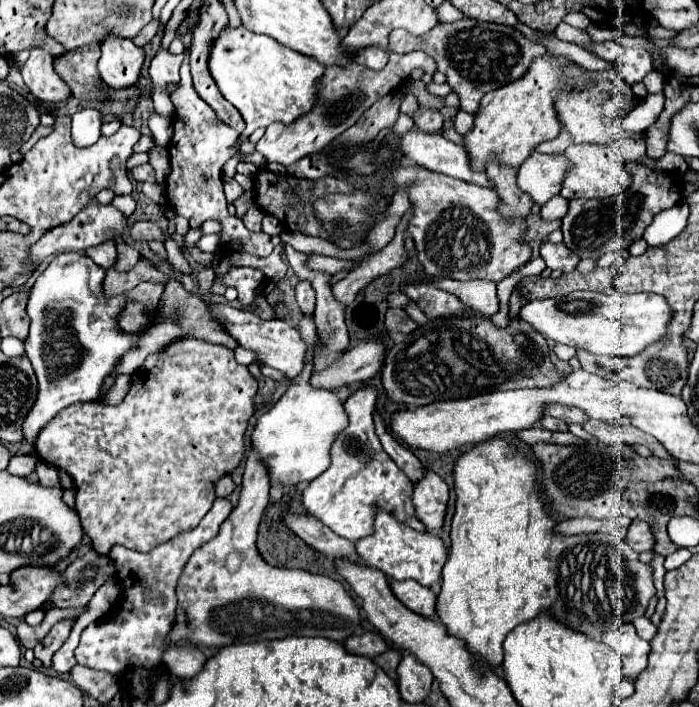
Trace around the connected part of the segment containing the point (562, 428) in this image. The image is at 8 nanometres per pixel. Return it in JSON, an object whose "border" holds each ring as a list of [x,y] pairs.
{"border":[[[544,416],[542,422],[540,422],[546,430],[552,430],[552,432],[568,432],[568,424],[558,420],[558,418],[552,418],[552,416]]]}

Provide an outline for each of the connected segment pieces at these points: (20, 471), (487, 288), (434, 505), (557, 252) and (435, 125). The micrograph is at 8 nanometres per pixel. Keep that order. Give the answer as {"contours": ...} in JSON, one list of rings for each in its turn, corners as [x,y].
{"contours":[[[[16,454],[10,458],[8,464],[8,472],[16,474],[20,478],[34,478],[34,470],[36,470],[36,458],[32,454]]],[[[440,278],[434,280],[434,284],[454,296],[458,296],[468,308],[482,312],[482,314],[496,314],[498,312],[498,296],[496,296],[496,284],[488,280],[452,280],[452,278]]],[[[424,468],[424,478],[420,482],[412,482],[412,504],[416,510],[416,516],[426,524],[428,530],[438,532],[444,522],[446,502],[448,502],[448,486],[444,480]]],[[[552,242],[542,244],[540,256],[544,258],[550,270],[560,270],[560,272],[574,272],[580,262],[580,258],[576,258],[576,254],[572,254],[564,244],[552,244]]],[[[420,110],[418,116],[414,118],[414,124],[430,134],[440,134],[444,126],[444,118],[438,110]]]]}

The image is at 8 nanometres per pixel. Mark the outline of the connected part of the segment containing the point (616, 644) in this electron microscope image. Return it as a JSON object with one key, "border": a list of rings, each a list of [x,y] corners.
{"border":[[[622,624],[616,630],[608,630],[602,634],[602,642],[608,644],[624,662],[624,676],[638,676],[648,662],[650,642],[642,640],[636,634],[632,624]]]}

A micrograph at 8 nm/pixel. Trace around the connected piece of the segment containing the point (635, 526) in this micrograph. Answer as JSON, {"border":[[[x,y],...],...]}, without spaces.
{"border":[[[632,520],[630,528],[628,528],[628,536],[626,542],[632,546],[632,550],[636,552],[644,552],[644,550],[652,550],[654,546],[654,536],[650,532],[650,526],[646,522],[640,520]]]}

